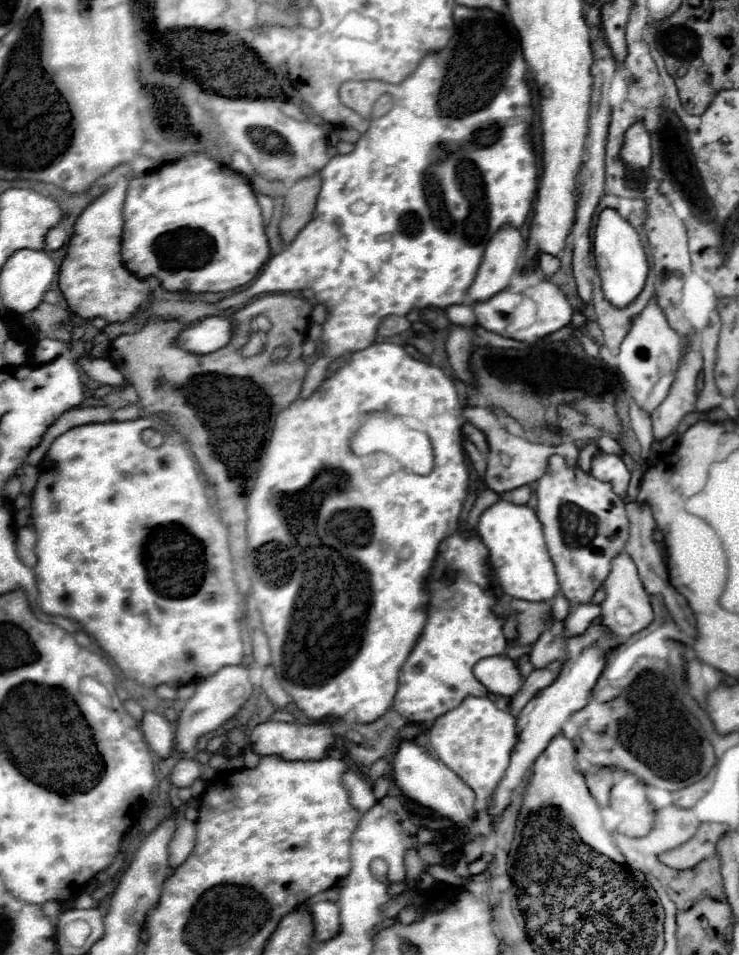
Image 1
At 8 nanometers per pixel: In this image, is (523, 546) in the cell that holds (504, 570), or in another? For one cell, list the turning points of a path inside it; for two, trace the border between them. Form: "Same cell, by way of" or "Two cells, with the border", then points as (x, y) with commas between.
Same cell, by way of (511, 570), (514, 558)

